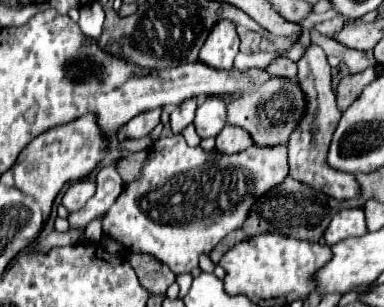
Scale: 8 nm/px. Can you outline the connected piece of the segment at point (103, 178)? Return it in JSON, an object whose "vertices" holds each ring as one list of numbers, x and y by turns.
{"vertices":[[115,163,103,167,97,173,97,193,95,197,89,199,89,203,79,211,79,213,71,213,68,217,70,228,85,229,95,217,103,215,119,197,119,193,123,191,123,181,119,177,119,173,115,171]]}

